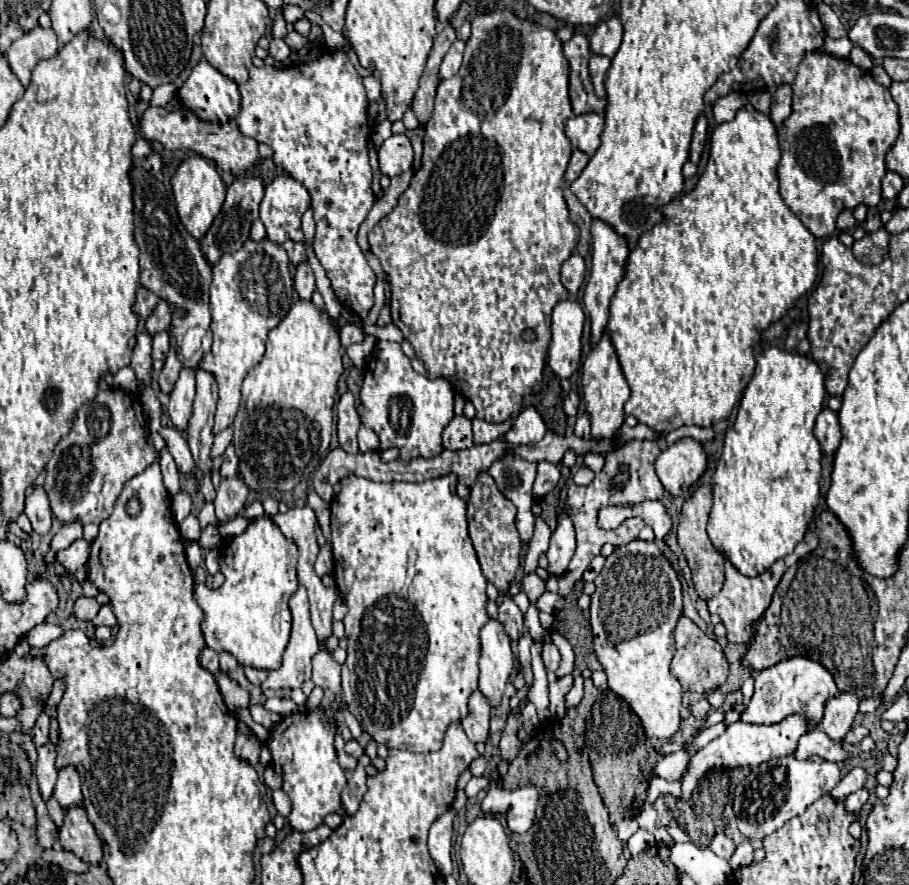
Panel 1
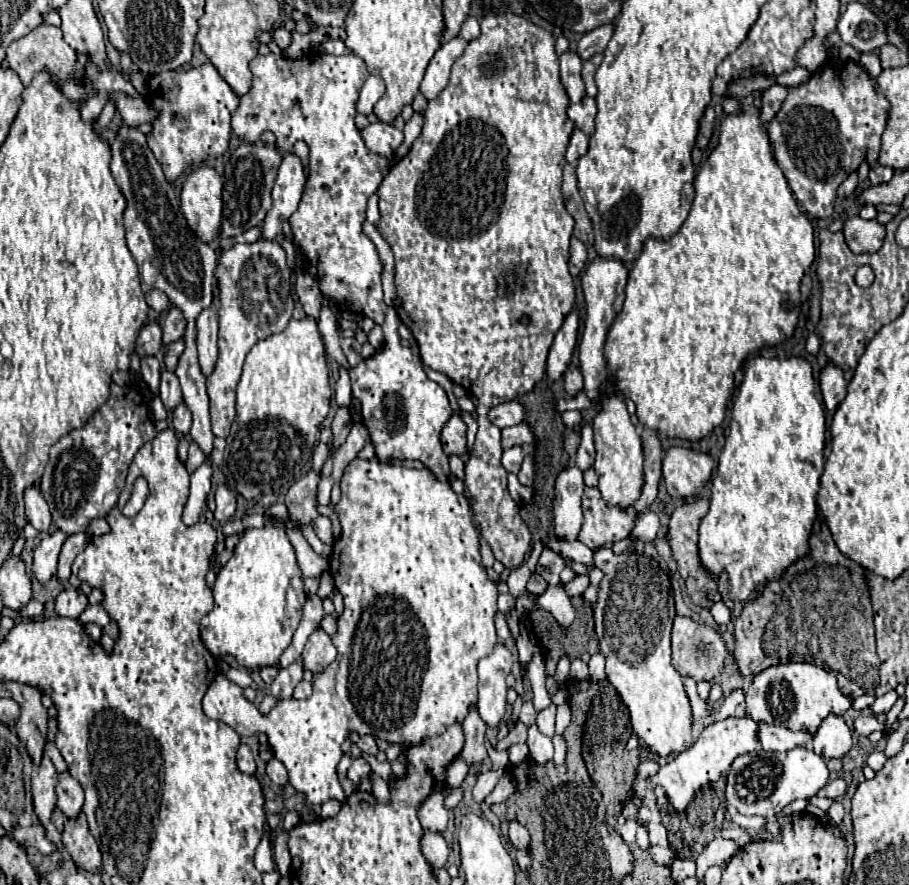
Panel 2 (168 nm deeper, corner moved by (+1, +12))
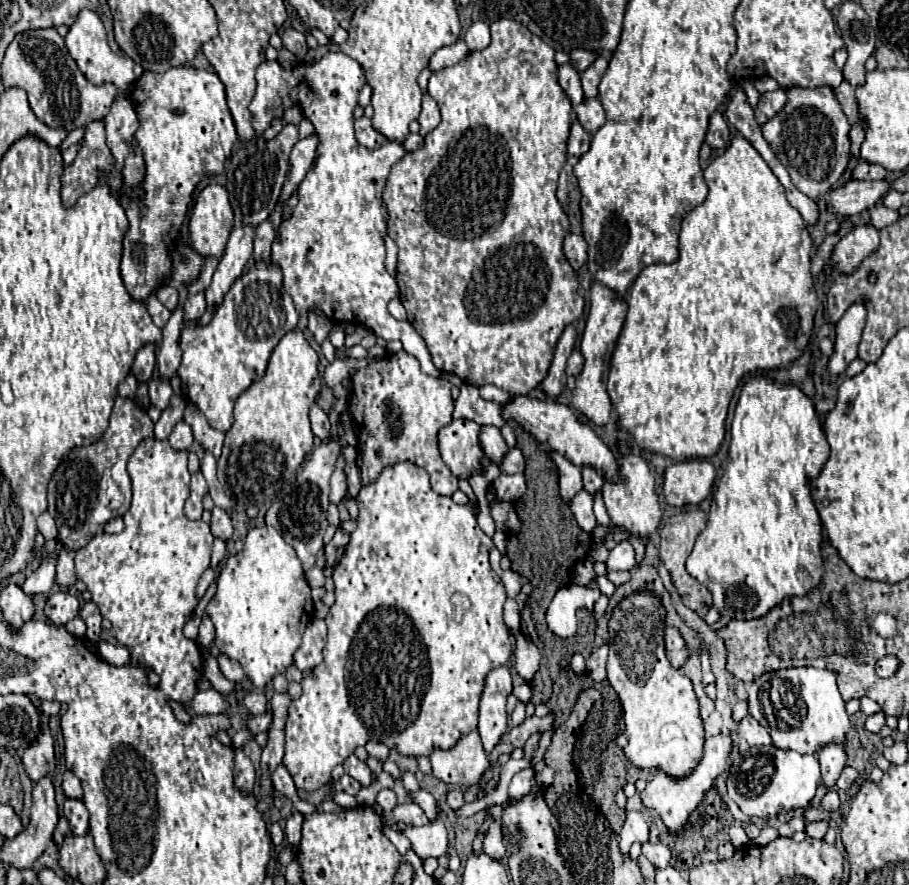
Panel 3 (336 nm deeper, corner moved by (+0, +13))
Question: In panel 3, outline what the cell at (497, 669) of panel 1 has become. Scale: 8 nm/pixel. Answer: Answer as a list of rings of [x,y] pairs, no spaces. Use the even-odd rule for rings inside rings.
[[[508,666],[496,668],[486,678],[486,688],[480,700],[480,720],[478,732],[482,738],[482,746],[486,754],[494,750],[508,728],[508,714],[506,714],[506,698],[512,692],[512,678]]]

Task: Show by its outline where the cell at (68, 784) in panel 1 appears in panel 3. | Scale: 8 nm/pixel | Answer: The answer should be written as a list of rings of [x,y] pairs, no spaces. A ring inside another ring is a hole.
[[[68,798],[64,804],[64,816],[66,816],[74,836],[82,836],[88,832],[88,810],[86,810],[84,802]]]

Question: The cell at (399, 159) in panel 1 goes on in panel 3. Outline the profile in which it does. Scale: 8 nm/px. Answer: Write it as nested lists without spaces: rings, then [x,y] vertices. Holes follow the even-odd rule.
[[[366,116],[360,118],[360,120],[356,120],[356,140],[362,146],[366,146],[368,150],[372,150],[372,148],[376,148],[376,146],[380,146],[380,144],[386,142],[386,138],[372,128],[370,118],[366,118]]]

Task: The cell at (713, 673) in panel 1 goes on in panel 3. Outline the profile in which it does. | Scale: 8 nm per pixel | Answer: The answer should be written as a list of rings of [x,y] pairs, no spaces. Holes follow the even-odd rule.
[[[666,628],[664,642],[666,642],[666,656],[670,658],[670,664],[674,668],[680,668],[684,664],[684,660],[690,656],[684,638],[680,636],[680,632],[676,628]]]

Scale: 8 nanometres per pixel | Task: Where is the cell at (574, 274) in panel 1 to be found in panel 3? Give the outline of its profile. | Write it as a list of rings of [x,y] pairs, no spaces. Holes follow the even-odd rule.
[[[568,234],[564,238],[564,256],[568,258],[568,262],[572,264],[574,270],[584,266],[586,258],[588,258],[588,244],[586,244],[586,240],[582,236],[578,236],[578,234]]]

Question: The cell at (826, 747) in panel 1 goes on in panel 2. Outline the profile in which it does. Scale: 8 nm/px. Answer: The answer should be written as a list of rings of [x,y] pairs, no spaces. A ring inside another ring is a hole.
[[[769,723],[759,725],[759,741],[765,751],[793,751],[797,747],[809,745],[813,735],[809,731],[789,731],[787,727],[777,727]]]

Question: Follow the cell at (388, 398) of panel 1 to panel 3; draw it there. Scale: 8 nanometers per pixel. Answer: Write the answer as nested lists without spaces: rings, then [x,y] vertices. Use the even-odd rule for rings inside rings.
[[[404,350],[386,354],[384,358],[354,372],[348,412],[356,426],[354,432],[358,430],[362,486],[374,482],[386,466],[408,460],[428,472],[434,492],[452,496],[458,490],[458,478],[454,478],[442,462],[436,442],[438,430],[452,422],[454,400],[450,396],[450,388],[452,384],[448,380],[424,374],[418,360]]]

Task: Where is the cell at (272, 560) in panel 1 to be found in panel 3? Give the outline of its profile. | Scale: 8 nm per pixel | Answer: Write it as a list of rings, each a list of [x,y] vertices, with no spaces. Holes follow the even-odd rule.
[[[272,526],[248,530],[244,550],[236,558],[228,558],[220,570],[216,594],[206,612],[216,628],[214,644],[242,666],[254,688],[264,688],[276,674],[284,674],[294,662],[294,652],[302,642],[302,630],[314,616],[314,606],[300,558],[278,530]]]

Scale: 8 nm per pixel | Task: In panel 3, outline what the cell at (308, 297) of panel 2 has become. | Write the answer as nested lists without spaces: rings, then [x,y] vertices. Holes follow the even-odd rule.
[[[320,310],[310,312],[310,316],[308,316],[308,330],[312,332],[312,338],[314,338],[318,344],[322,344],[322,342],[328,338],[330,328],[332,328],[332,322],[330,322]]]

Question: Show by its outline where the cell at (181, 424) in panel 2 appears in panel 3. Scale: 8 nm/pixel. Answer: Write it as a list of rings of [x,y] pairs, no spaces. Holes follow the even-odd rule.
[[[178,422],[174,432],[172,432],[172,436],[168,438],[168,442],[170,442],[170,446],[174,450],[188,450],[192,446],[192,442],[194,442],[190,426],[186,422]]]

